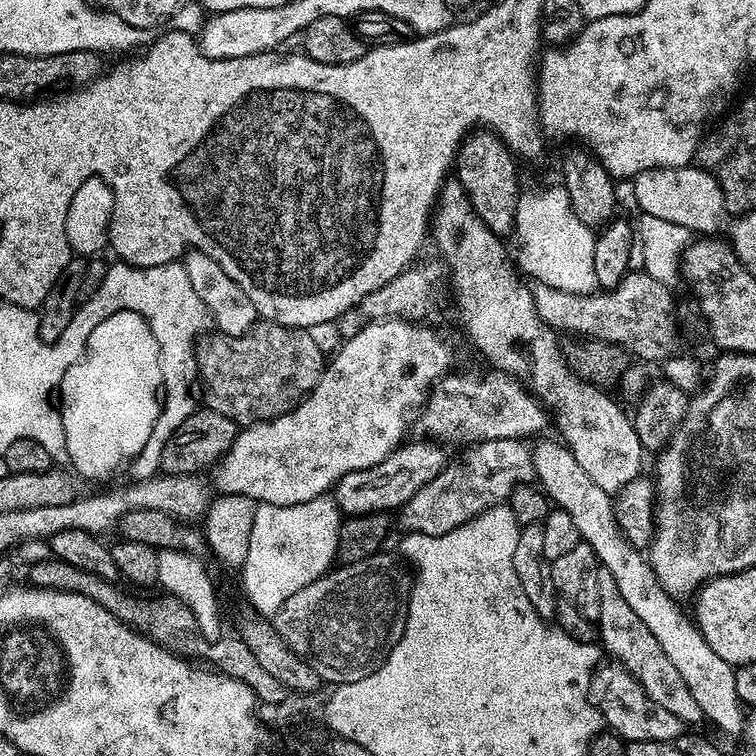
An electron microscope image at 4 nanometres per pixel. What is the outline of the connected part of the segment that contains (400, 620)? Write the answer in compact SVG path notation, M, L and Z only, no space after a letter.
M377 554L353 564L333 567L310 582L310 586L302 586L302 590L290 594L290 598L286 598L276 611L274 627L277 634L291 652L314 666L321 681L328 683L329 680L329 685L358 682L358 678L374 674L374 670L388 657L388 651L402 638L408 617L410 576L384 555Z

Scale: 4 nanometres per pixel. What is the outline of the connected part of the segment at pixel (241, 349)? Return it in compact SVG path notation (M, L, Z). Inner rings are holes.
M257 322L252 325L252 329L241 336L228 336L225 332L219 330L209 331L207 334L201 335L196 342L196 371L198 373L199 391L204 391L204 400L202 396L203 407L214 410L218 414L226 414L226 418L230 418L237 426L247 426L250 424L259 424L262 420L273 420L275 416L281 416L292 409L297 408L308 393L314 390L314 386L318 386L318 382L322 378L326 367L326 355L320 349L320 344L315 340L311 331L303 328L287 328L281 324L273 324L271 322Z

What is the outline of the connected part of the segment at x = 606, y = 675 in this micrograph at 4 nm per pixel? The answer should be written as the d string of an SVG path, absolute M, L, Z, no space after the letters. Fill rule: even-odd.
M601 663L590 676L590 692L599 709L599 719L603 723L605 720L608 723L605 725L625 742L675 742L685 731L685 724L674 718L670 710L662 710L662 706L658 706L658 702L654 702L650 694L642 690L640 683L626 672L621 664L607 663Z

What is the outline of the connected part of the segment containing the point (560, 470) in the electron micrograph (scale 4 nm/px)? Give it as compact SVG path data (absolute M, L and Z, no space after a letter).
M556 438L544 440L532 448L532 470L549 501L570 514L574 526L578 526L581 541L594 550L599 567L614 574L618 594L622 594L630 610L634 610L634 614L638 614L638 618L646 622L646 630L654 634L654 639L658 641L658 646L662 646L666 658L670 658L670 663L677 668L678 674L682 674L686 686L690 686L690 694L694 694L698 706L702 706L704 720L721 728L728 736L736 736L740 731L743 733L746 708L736 689L737 669L718 658L714 650L710 650L700 629L689 617L687 620L680 614L677 601L662 590L648 565L645 553L632 546L616 521L616 509L610 493L602 490L602 486L597 486L586 475L586 470L578 466L578 458L574 458L572 451Z

